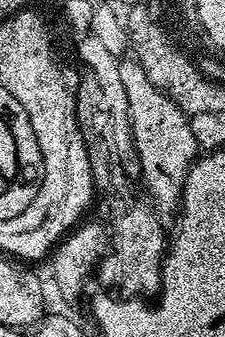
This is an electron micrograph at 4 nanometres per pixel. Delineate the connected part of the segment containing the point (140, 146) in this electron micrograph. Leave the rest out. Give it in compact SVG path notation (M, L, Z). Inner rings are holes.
M122 57L119 60L119 73L127 91L131 132L141 166L142 181L147 187L148 197L155 206L162 228L166 232L174 231L179 211L182 210L185 180L200 151L191 130L190 117L167 94L152 84L138 59Z

